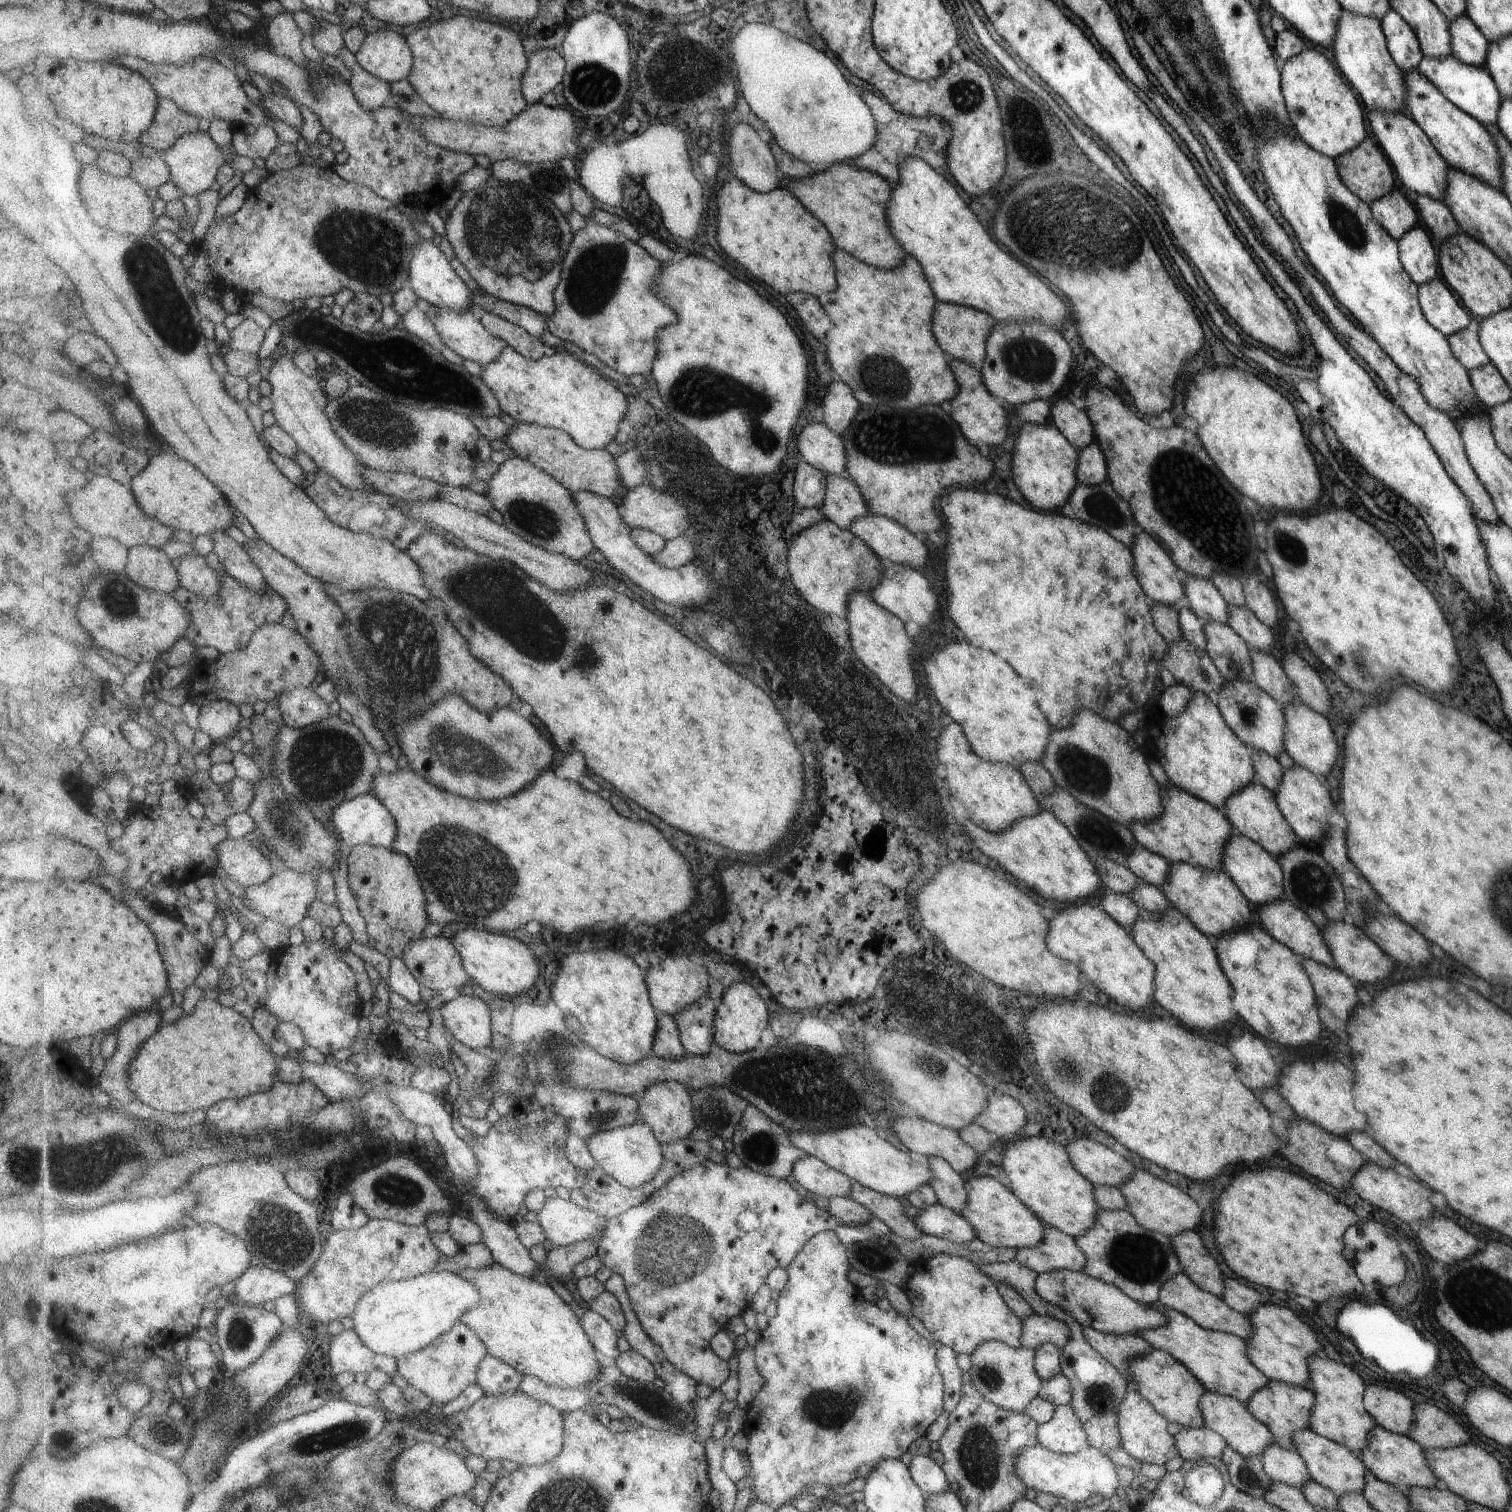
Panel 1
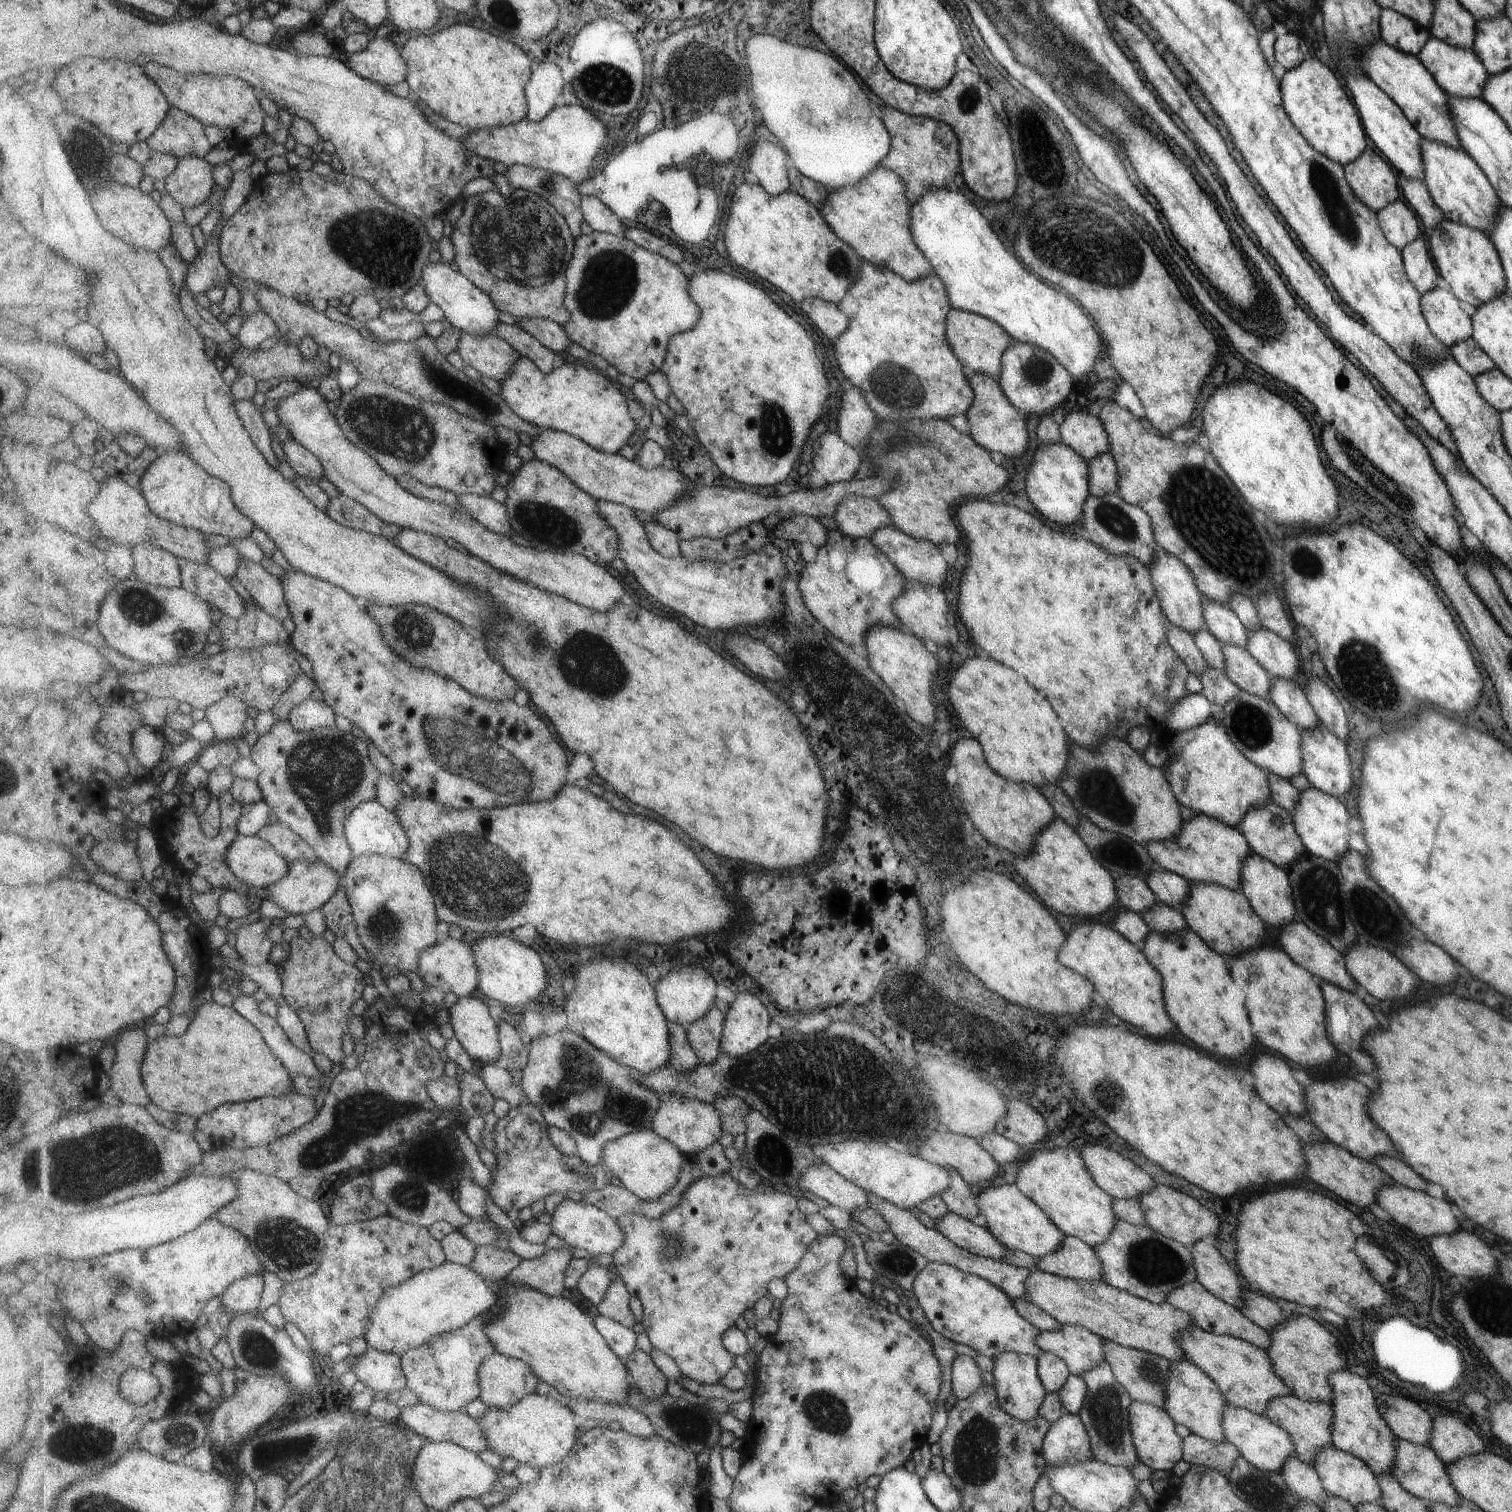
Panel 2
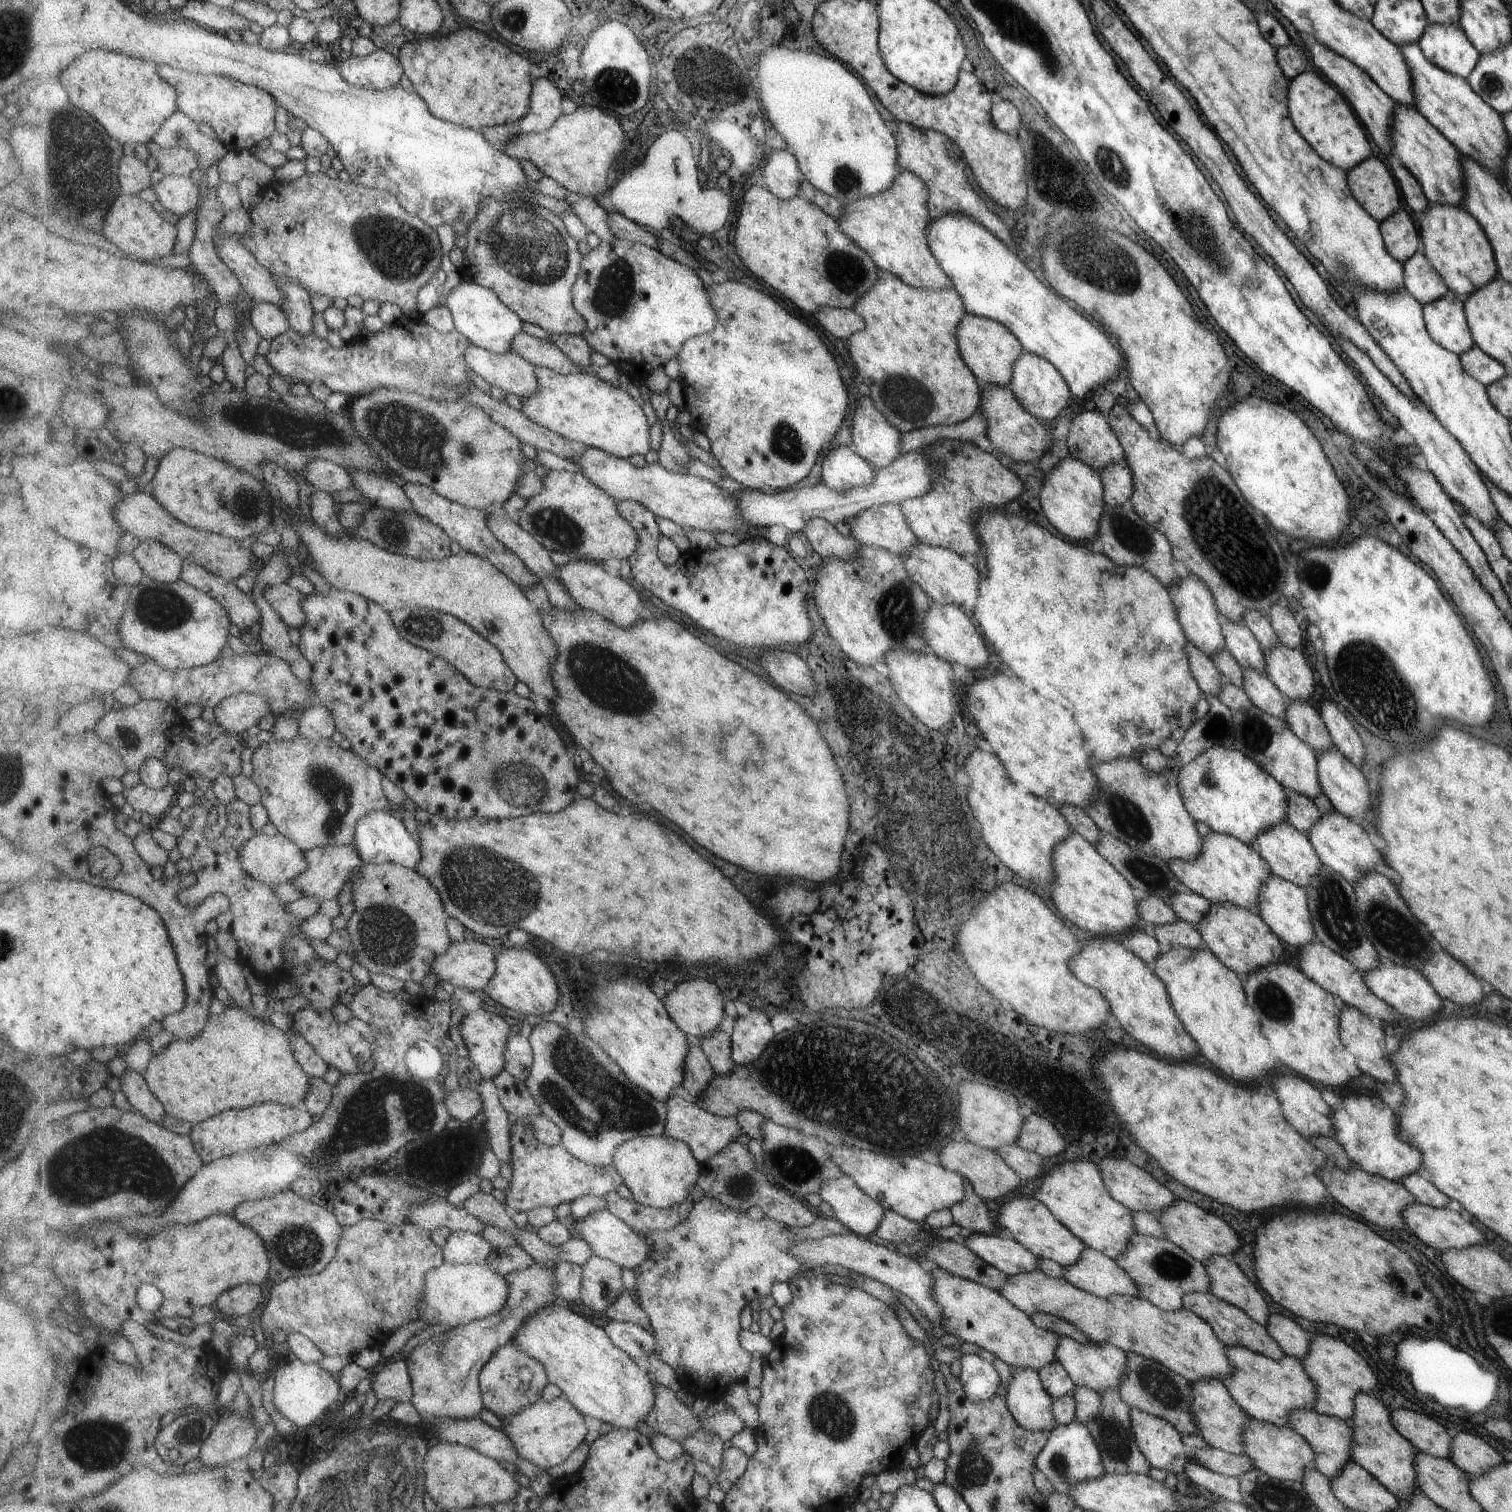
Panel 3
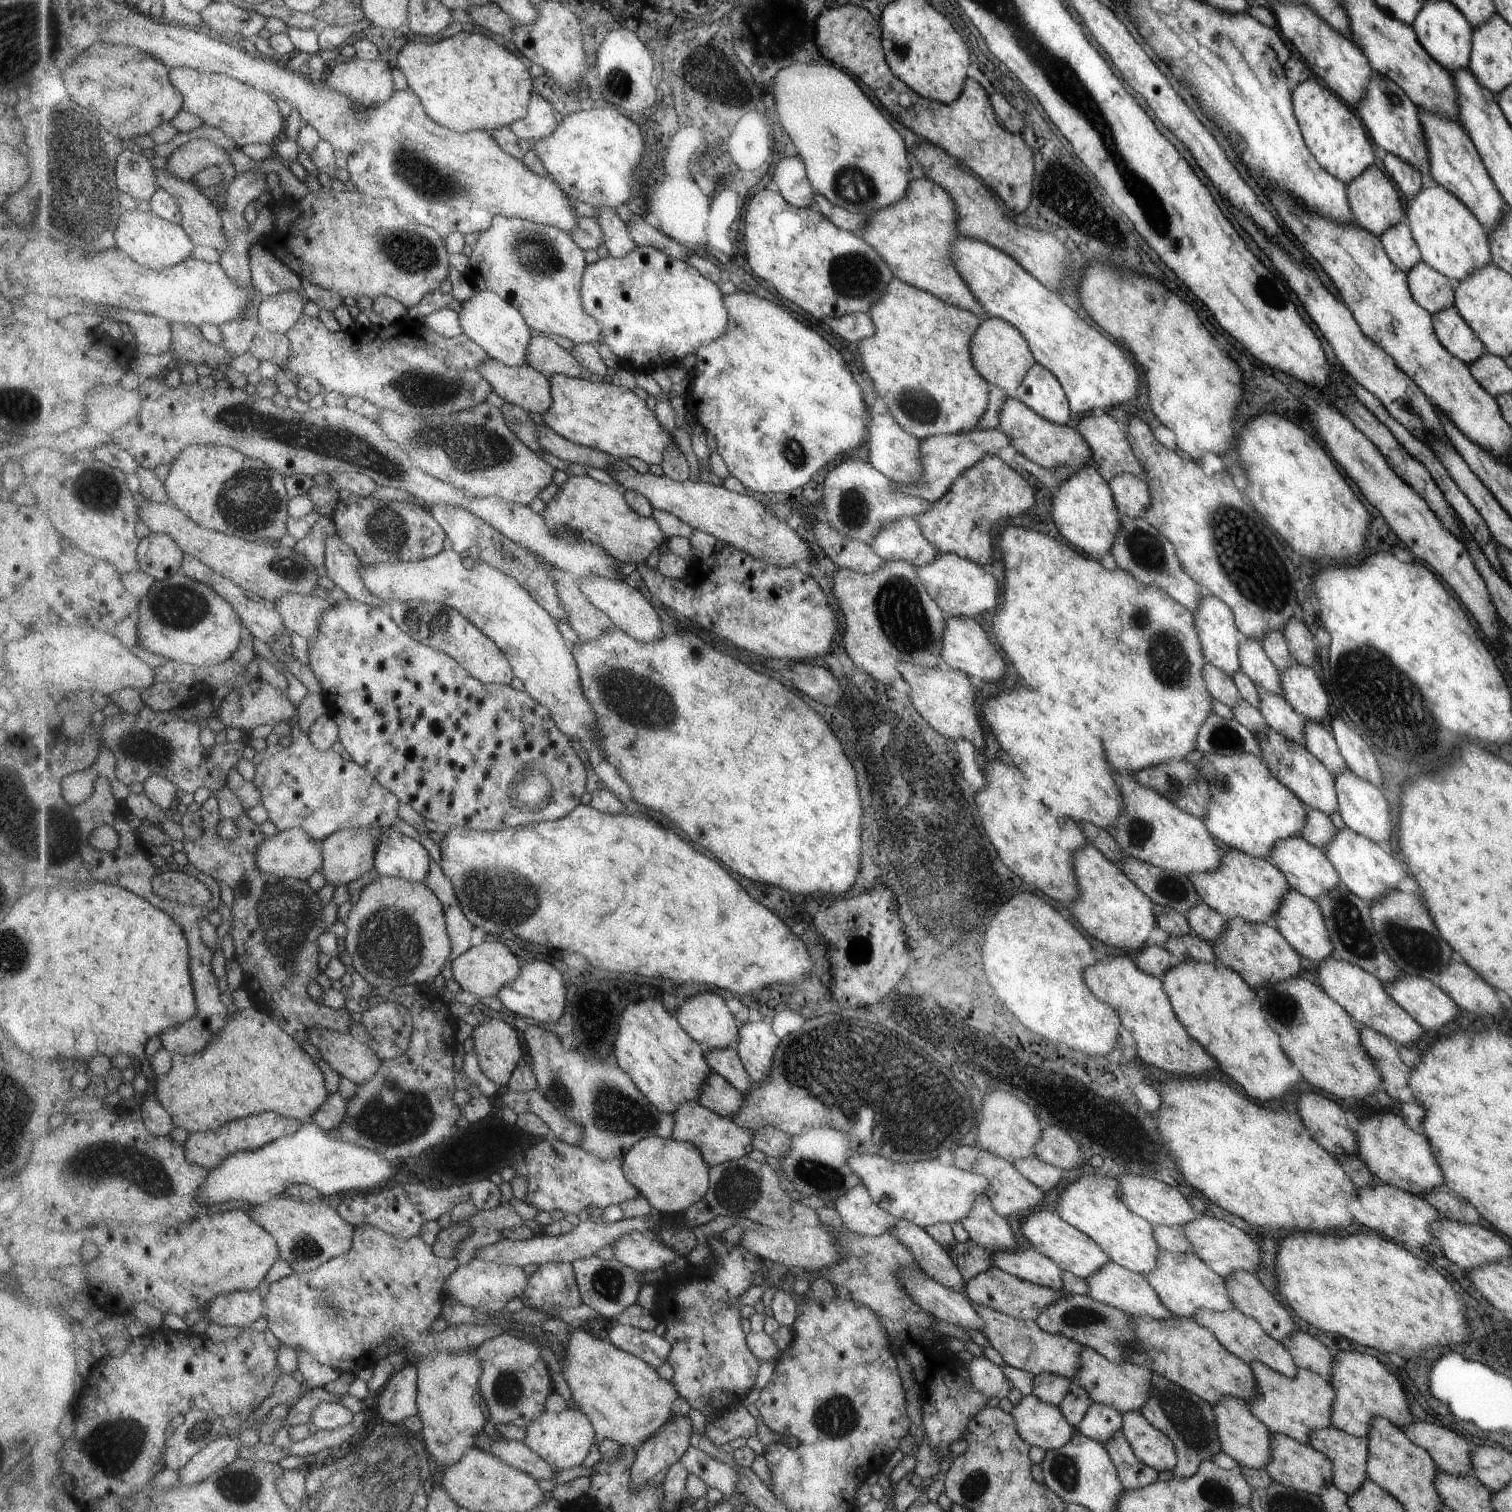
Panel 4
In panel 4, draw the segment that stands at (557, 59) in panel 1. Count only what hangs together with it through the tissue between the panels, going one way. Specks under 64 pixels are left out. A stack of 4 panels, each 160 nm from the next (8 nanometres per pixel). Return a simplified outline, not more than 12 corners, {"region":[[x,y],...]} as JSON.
{"region":[[535,93],[528,115],[511,123],[518,138],[532,143],[558,125],[553,104]]}

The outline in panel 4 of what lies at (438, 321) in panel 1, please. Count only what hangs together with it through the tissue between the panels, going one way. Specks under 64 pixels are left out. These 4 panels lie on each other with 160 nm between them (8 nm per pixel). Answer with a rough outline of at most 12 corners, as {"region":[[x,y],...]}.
{"region":[[489,357],[479,370],[499,397],[543,414],[549,377],[529,364]]}

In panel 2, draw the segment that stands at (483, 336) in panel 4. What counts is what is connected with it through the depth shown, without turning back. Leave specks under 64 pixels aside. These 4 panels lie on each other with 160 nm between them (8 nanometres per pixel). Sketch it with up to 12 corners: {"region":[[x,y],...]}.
{"region":[[442,259],[423,272],[431,303],[471,336],[495,334],[499,306]]}

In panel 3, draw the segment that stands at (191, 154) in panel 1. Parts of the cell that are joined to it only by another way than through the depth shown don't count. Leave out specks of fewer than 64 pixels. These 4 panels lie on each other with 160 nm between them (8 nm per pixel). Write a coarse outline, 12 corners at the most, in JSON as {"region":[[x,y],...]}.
{"region":[[165,175],[159,202],[179,217],[197,207],[201,190],[191,176]]}

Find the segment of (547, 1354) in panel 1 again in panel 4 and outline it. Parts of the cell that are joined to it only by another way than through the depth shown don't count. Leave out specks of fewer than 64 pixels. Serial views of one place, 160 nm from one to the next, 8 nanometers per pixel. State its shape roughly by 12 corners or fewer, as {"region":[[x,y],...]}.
{"region":[[580,1324],[563,1346],[596,1445],[638,1448],[681,1394],[647,1360]]}

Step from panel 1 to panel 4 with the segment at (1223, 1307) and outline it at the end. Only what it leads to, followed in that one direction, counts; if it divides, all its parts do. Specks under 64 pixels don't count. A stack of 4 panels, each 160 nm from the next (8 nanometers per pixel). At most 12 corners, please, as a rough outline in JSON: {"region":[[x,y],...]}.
{"region":[[1234,1306],[1192,1319],[1247,1364],[1283,1376],[1297,1371],[1290,1352]]}

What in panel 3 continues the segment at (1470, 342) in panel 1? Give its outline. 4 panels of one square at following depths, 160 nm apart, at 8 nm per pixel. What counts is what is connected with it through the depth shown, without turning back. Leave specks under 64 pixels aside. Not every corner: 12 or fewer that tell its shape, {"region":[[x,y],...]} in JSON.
{"region":[[1478,347],[1458,355],[1474,380],[1489,386],[1505,368]]}

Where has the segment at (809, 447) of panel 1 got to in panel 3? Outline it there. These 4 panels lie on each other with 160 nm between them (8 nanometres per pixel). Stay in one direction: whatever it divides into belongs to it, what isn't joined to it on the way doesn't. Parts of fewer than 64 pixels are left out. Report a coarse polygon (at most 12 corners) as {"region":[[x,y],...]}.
{"region":[[847,446],[830,447],[822,480],[838,491],[873,482],[875,472]]}

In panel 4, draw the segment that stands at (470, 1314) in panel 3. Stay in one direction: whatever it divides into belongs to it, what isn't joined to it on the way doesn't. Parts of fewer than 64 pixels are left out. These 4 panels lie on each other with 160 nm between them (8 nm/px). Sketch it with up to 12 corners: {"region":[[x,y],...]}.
{"region":[[475,1260],[444,1284],[446,1297],[505,1311],[529,1284],[523,1267]]}

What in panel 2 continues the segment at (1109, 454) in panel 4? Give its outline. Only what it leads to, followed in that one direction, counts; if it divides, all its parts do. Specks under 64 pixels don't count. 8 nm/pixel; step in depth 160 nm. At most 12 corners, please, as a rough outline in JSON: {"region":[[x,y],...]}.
{"region":[[1069,412],[1061,442],[1087,462],[1109,453],[1105,426],[1093,413]]}

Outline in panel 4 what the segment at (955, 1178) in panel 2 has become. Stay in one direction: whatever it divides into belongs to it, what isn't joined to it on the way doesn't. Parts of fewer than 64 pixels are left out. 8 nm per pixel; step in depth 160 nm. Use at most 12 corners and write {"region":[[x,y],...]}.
{"region":[[976,1196],[960,1222],[968,1238],[993,1254],[1017,1249],[990,1197]]}

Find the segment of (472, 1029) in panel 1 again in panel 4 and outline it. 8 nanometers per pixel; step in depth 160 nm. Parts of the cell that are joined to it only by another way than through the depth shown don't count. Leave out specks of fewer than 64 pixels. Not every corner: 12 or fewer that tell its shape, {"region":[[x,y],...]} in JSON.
{"region":[[488,1017],[471,1037],[483,1073],[507,1086],[523,1060],[517,1030]]}

